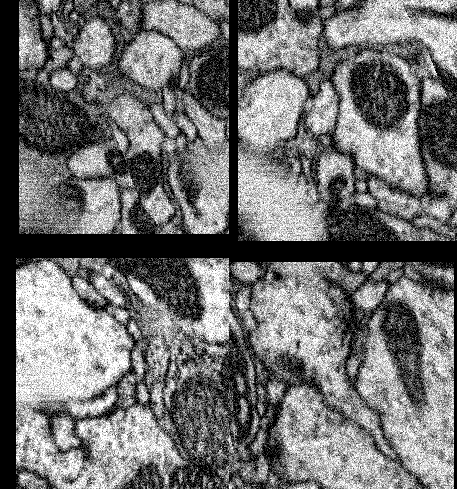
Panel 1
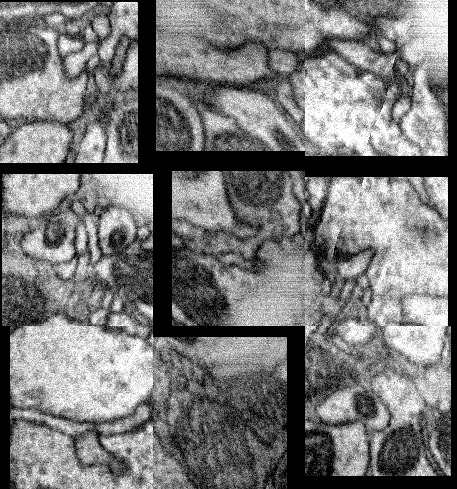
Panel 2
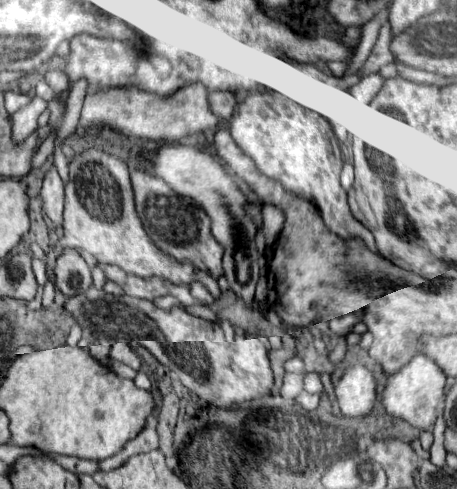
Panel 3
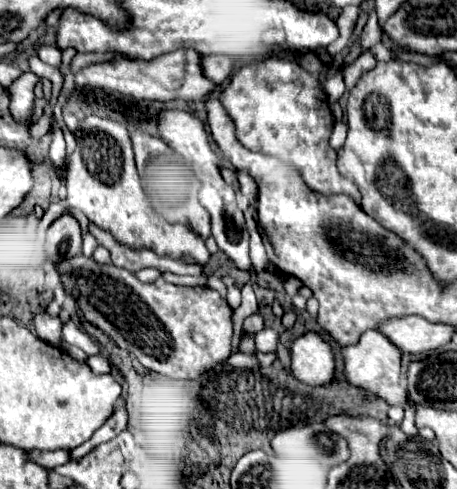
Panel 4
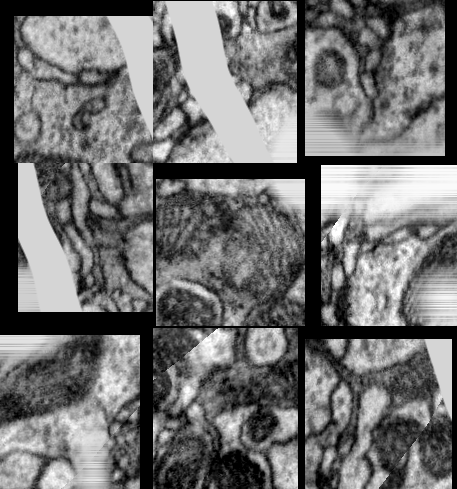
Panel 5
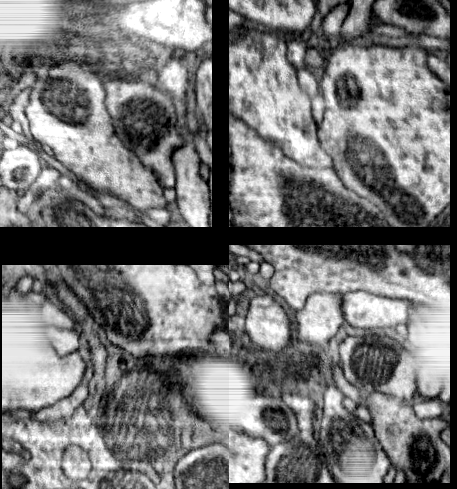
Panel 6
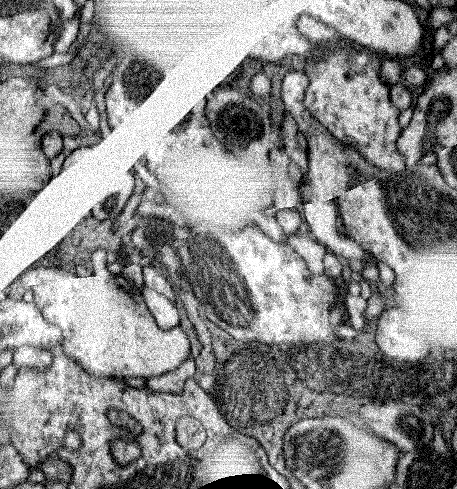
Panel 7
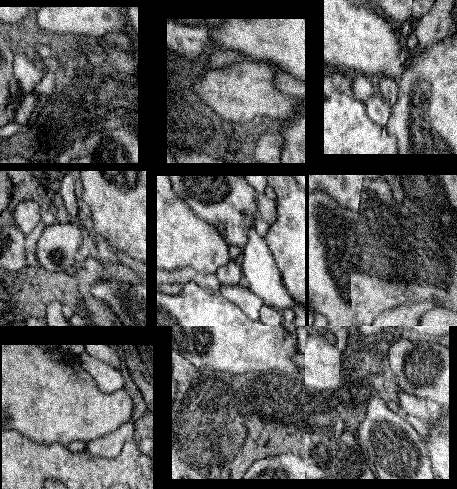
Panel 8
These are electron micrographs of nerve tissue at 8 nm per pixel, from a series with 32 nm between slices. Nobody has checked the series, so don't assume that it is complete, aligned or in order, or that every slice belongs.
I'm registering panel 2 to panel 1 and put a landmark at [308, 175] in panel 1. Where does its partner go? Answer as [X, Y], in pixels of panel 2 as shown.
[90, 227]

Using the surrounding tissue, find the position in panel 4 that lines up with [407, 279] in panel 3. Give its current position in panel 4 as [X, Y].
[386, 245]

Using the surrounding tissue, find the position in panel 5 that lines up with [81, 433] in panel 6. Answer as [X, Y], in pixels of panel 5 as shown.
[22, 99]

